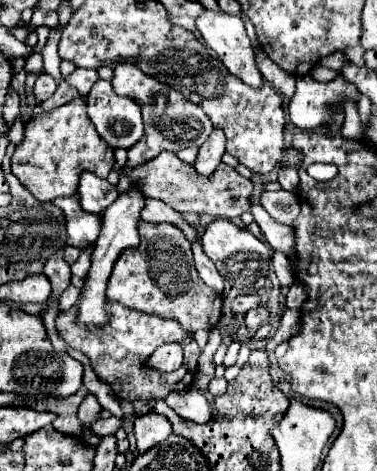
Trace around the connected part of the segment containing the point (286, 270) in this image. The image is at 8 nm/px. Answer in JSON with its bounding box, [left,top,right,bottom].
[272,253,294,319]

